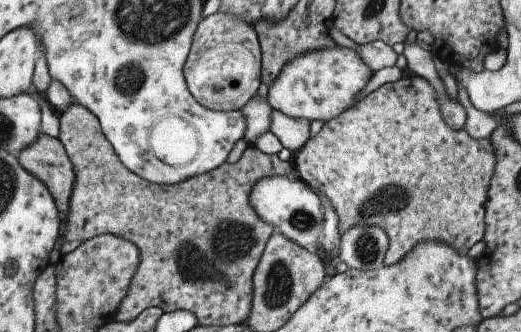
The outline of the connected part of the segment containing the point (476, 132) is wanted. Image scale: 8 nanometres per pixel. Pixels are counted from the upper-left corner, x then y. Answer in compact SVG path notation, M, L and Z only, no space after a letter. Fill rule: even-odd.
M458 85L458 102L466 110L467 118L463 129L469 136L475 140L489 138L498 127L495 117L488 112L475 108L468 97L467 91L460 85Z

